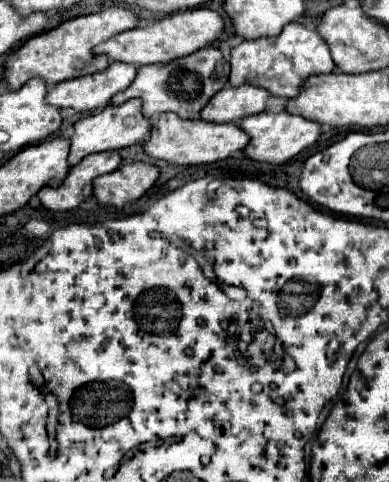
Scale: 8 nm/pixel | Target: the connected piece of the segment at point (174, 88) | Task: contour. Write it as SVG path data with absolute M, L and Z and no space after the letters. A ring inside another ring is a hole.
M206 47L206 49L196 51L194 55L186 55L182 59L172 61L172 63L140 67L132 85L114 95L112 105L122 105L128 99L138 97L144 101L144 115L146 117L154 117L164 111L172 111L172 113L180 115L182 119L198 119L200 111L208 103L208 99L226 87L228 75L230 75L230 65L222 57L220 49Z

